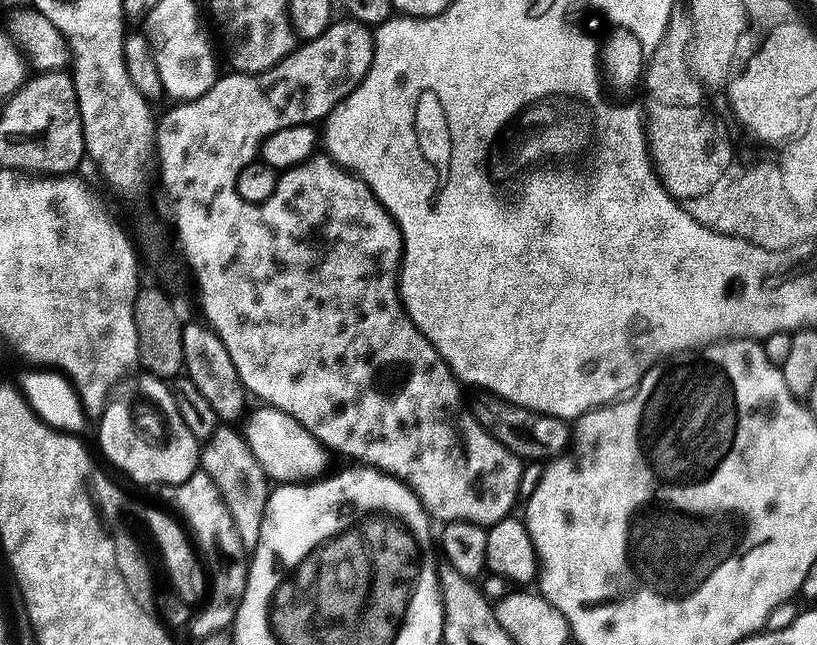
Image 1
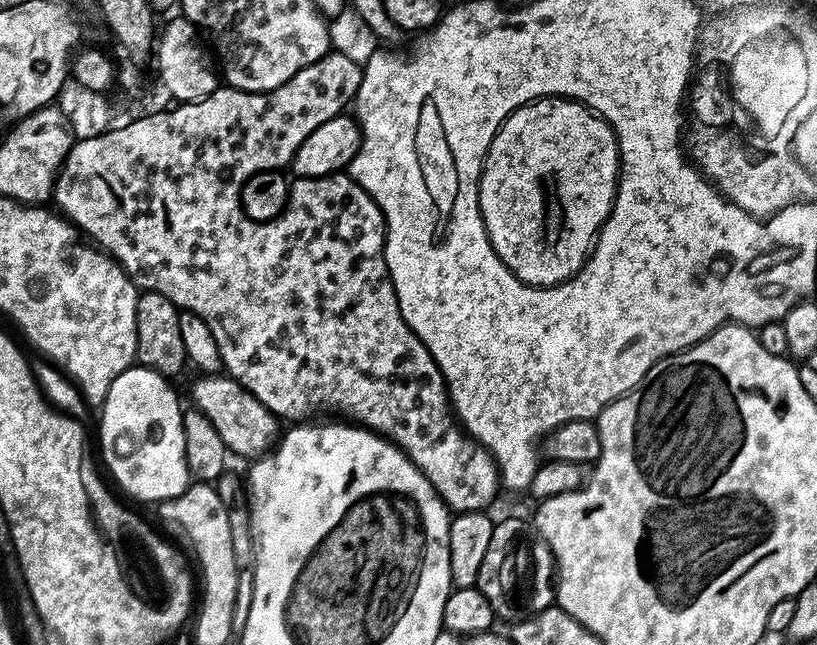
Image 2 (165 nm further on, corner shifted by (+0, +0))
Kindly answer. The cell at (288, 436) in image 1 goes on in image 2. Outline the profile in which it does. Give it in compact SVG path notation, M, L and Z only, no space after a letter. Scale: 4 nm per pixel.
M200 374L195 378L191 403L210 420L229 453L237 452L240 456L256 458L277 443L278 417L269 408L262 406L258 398L245 392L238 381L227 374Z

